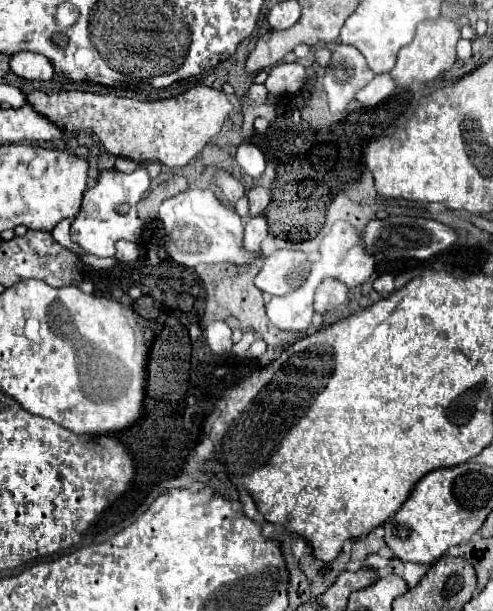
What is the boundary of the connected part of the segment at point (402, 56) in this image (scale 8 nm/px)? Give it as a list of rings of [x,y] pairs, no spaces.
[[[440,17],[438,21],[422,23],[418,27],[412,43],[400,49],[396,67],[390,71],[390,77],[394,79],[394,83],[398,87],[408,87],[408,83],[412,83],[412,81],[418,81],[418,83],[434,81],[436,77],[440,77],[444,71],[448,71],[454,65],[454,61],[456,61],[456,41],[458,39],[460,39],[460,29],[448,17]]]

